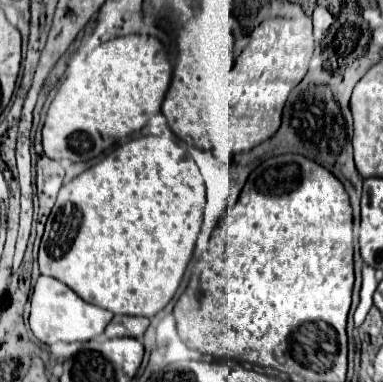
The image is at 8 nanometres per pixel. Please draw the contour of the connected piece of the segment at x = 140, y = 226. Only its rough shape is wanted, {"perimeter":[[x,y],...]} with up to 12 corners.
{"perimeter":[[133,139],[61,187],[39,269],[151,319],[203,223],[177,141]]}

